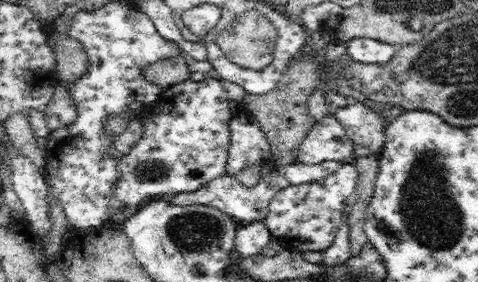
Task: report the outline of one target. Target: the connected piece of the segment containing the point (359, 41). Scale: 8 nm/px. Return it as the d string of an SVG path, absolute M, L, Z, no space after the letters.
M356 37L347 44L347 55L362 64L387 63L394 57L397 47L386 42L375 41L366 37Z

